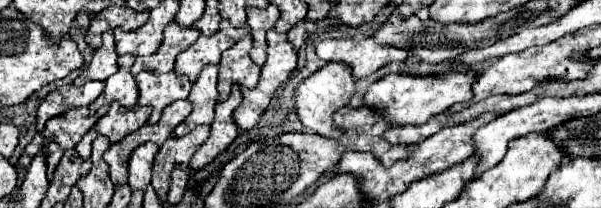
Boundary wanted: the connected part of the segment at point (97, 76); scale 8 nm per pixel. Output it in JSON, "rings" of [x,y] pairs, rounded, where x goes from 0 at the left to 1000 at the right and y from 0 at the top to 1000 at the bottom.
{"rings":[[[180,149],[170,178],[170,226],[156,245],[153,303],[136,361],[123,380],[123,409],[143,399],[143,389],[176,389],[183,361],[196,341],[193,284],[196,284],[196,255],[190,236],[190,149]]]}

